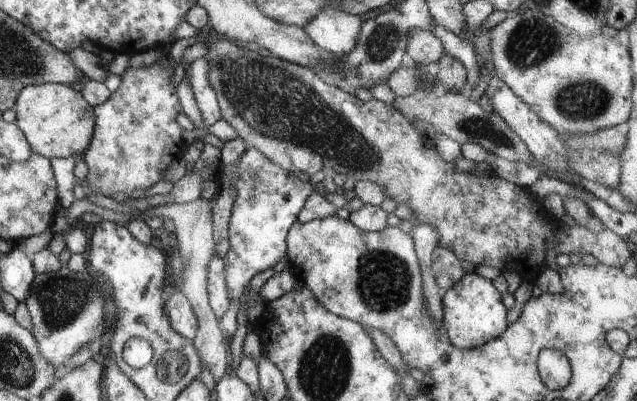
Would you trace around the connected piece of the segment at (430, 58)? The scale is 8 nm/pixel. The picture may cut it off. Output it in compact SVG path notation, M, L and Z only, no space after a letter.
M418 28L408 32L405 52L419 66L437 63L445 55L442 42L432 32Z

